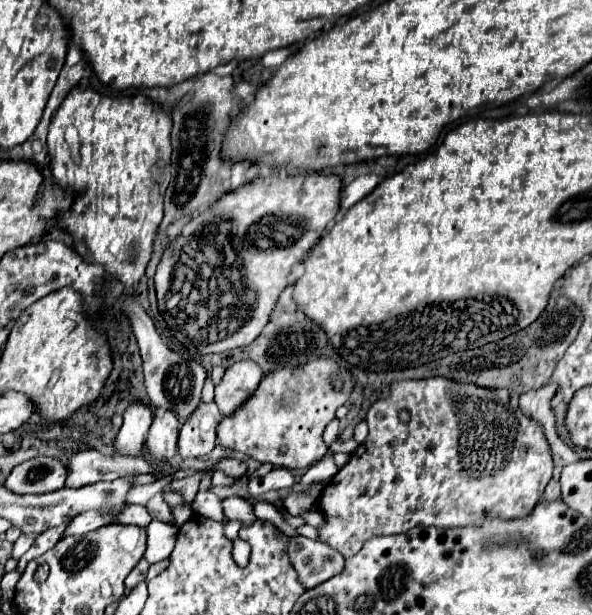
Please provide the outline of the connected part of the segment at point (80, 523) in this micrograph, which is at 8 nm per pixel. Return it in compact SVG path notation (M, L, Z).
M86 512L86 514L74 518L74 520L66 526L66 530L64 530L62 536L64 536L64 538L66 538L66 536L80 536L80 534L92 532L92 530L96 530L96 528L100 528L100 526L106 526L108 522L110 522L110 518L100 516L98 512Z

